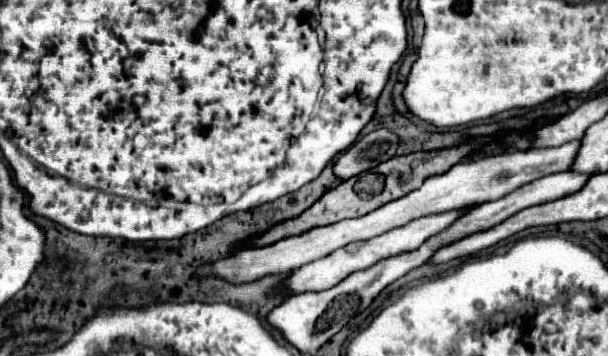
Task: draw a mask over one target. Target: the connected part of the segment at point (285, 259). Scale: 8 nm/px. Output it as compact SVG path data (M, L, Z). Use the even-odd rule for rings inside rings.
M571 141L571 143L565 143L555 149L533 149L533 151L529 149L529 151L511 151L511 153L501 153L501 155L489 155L489 157L481 157L481 159L461 159L443 175L427 177L425 183L421 185L421 189L415 189L415 191L407 193L405 197L385 203L383 207L369 211L363 217L343 219L339 223L313 227L311 231L305 231L303 235L291 235L291 237L279 239L267 247L251 247L251 249L247 247L247 249L235 253L233 257L219 259L217 263L203 267L203 271L207 271L207 275L219 275L221 279L227 279L229 283L247 283L247 281L253 281L253 279L259 279L259 277L265 277L271 273L293 271L315 259L321 259L329 253L333 253L339 247L345 247L347 243L373 239L377 235L383 235L385 231L403 227L409 221L425 217L425 215L457 211L457 209L465 209L471 205L495 201L535 179L541 179L545 175L553 175L559 171L567 171L577 155L577 149L579 149L579 141Z

